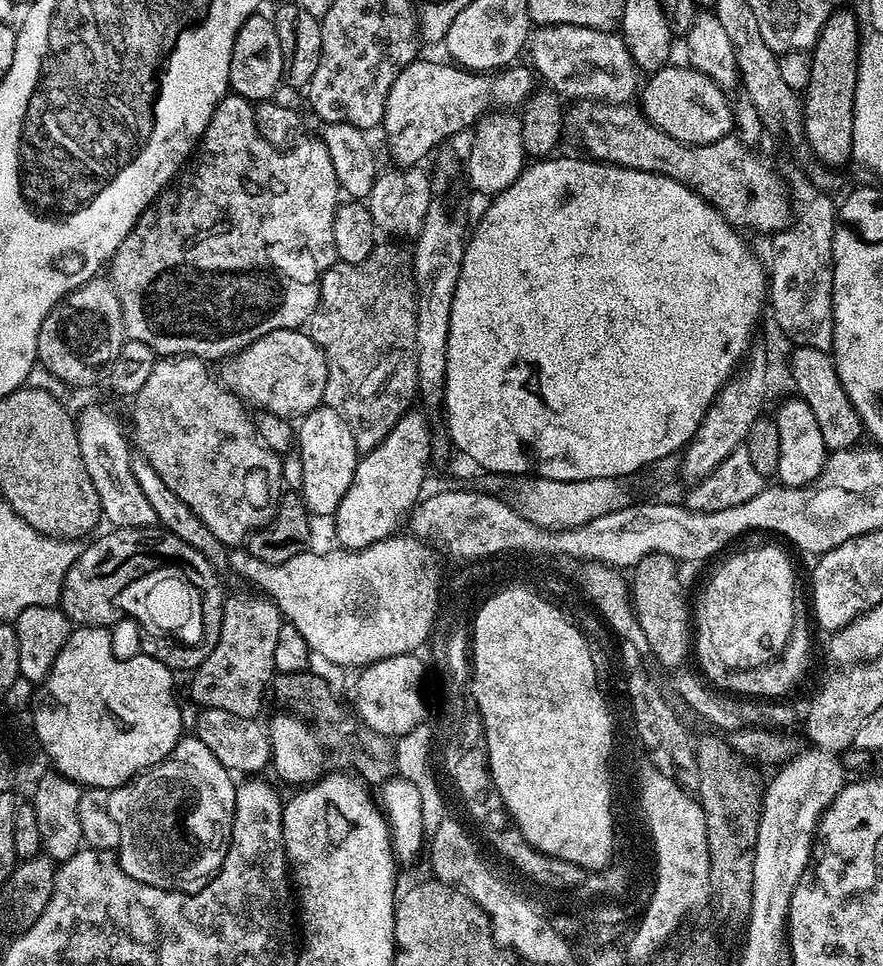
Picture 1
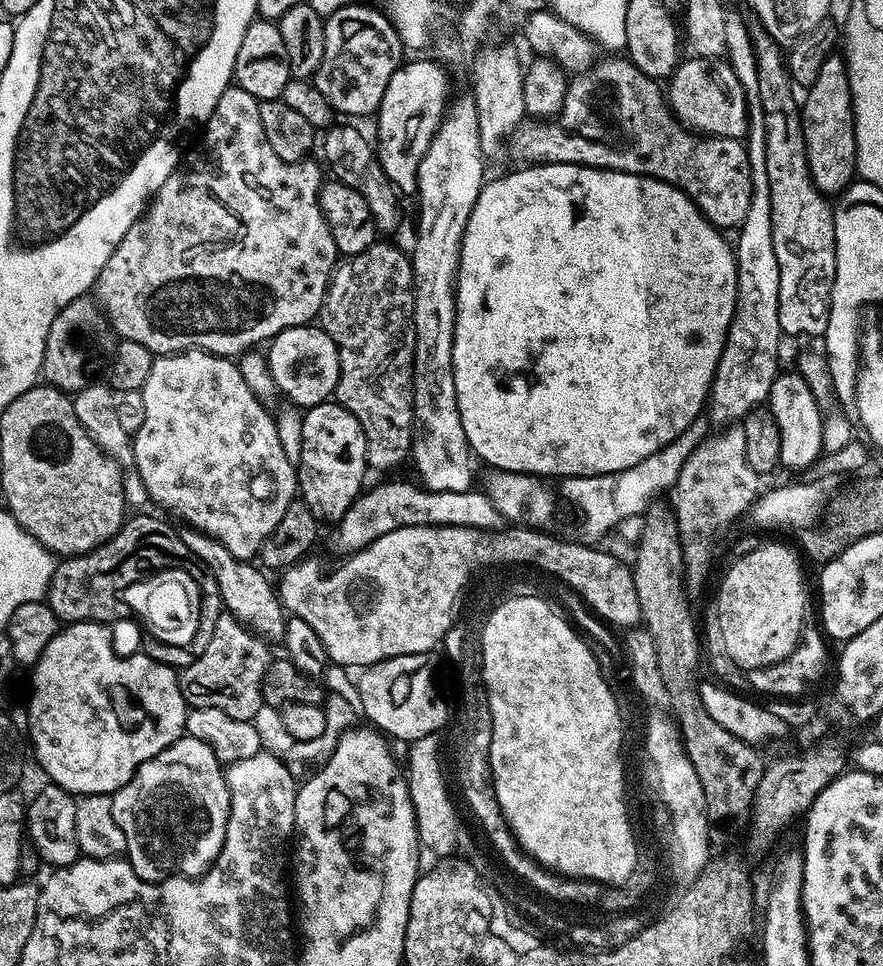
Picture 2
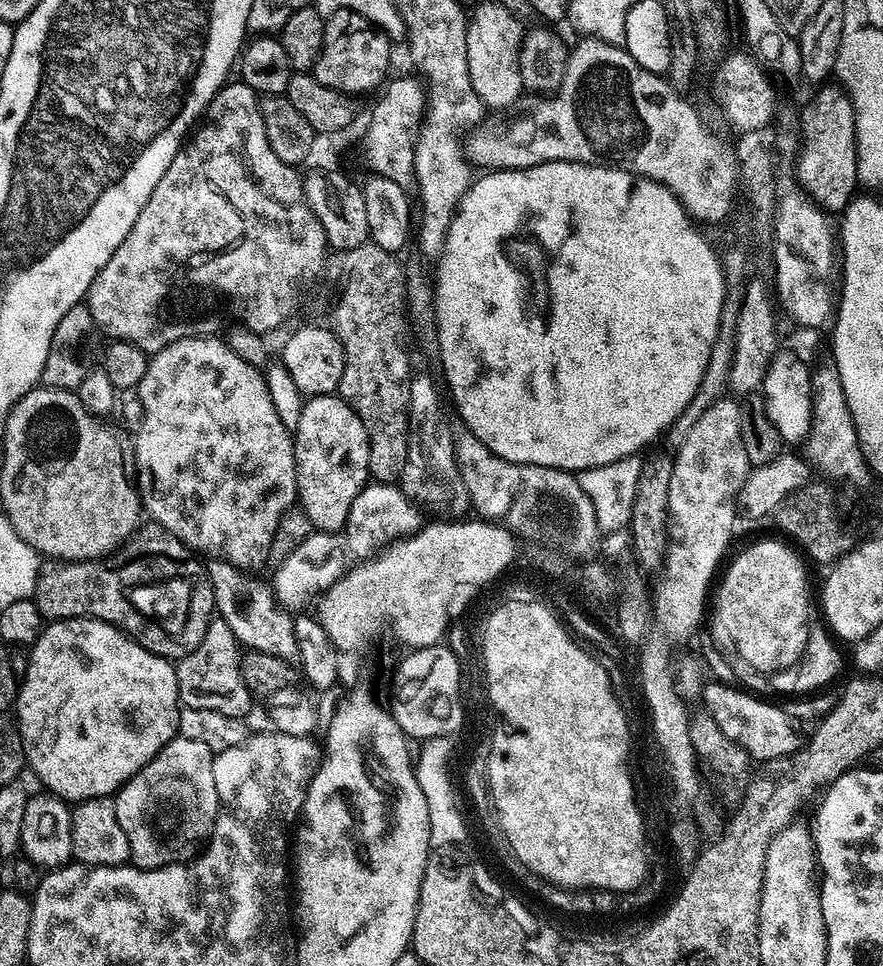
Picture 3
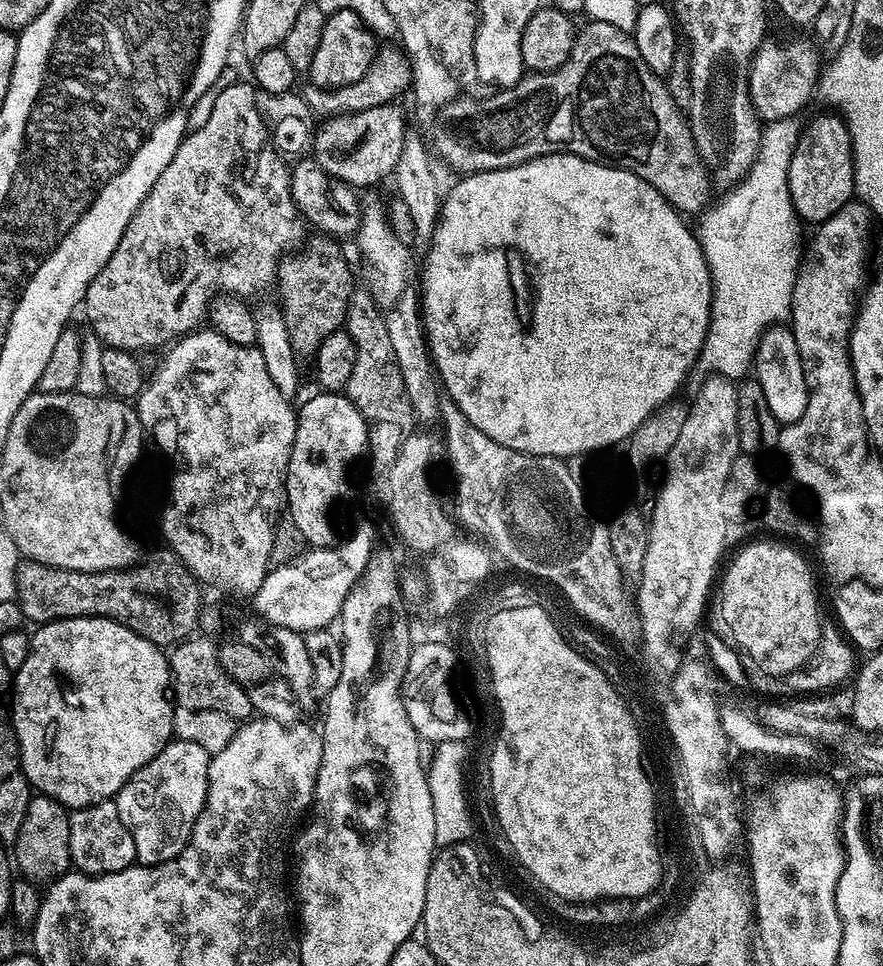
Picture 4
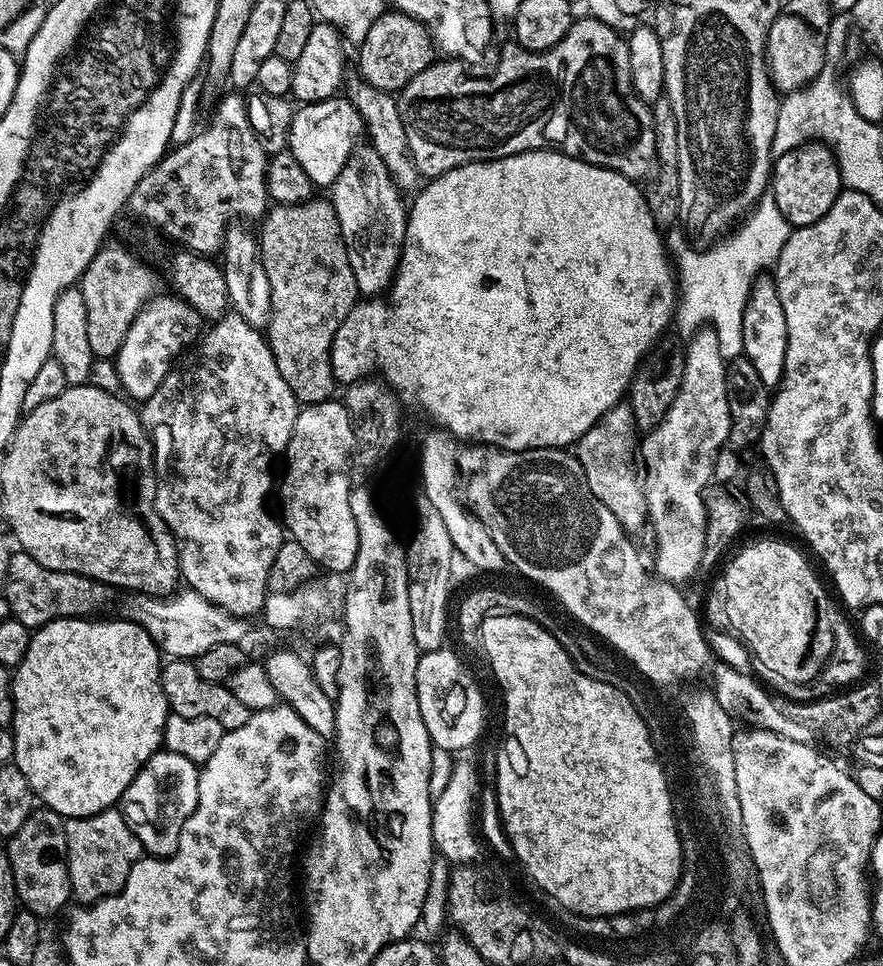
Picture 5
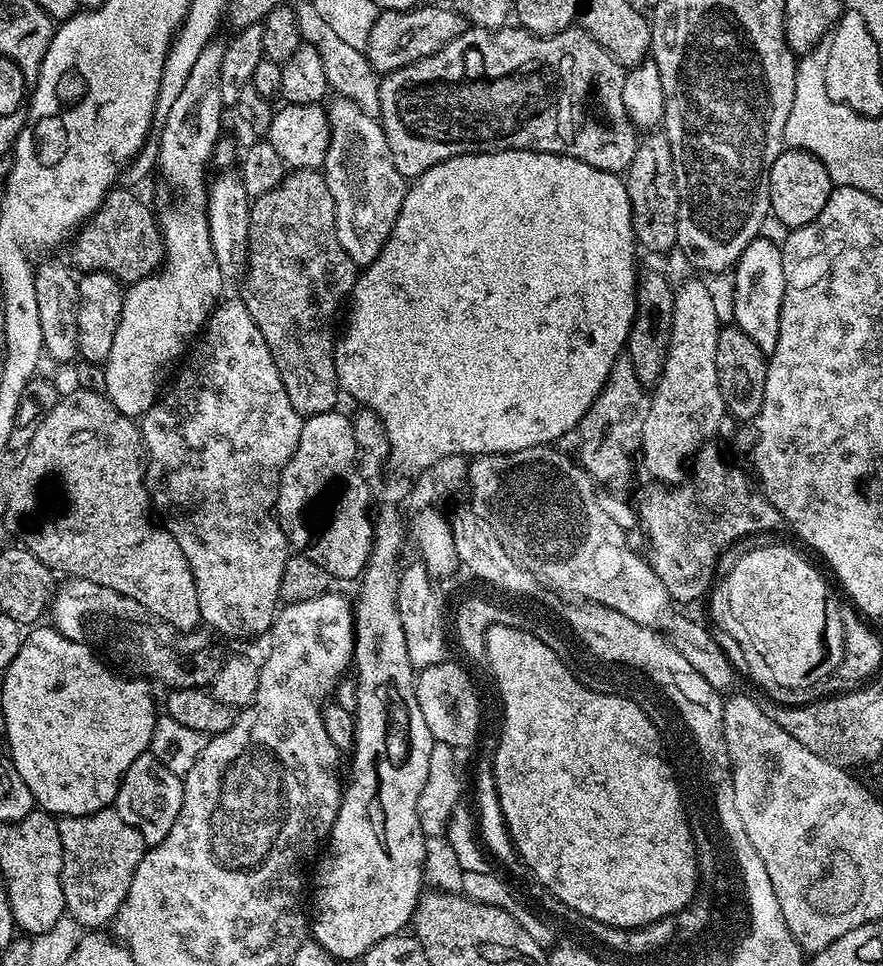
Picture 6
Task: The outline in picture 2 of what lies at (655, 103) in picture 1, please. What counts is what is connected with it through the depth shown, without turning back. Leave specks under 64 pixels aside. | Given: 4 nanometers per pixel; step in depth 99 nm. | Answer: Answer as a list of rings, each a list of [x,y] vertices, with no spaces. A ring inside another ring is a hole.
[[[684,58],[677,64],[666,84],[666,99],[673,116],[685,128],[705,136],[725,136],[731,140],[740,140],[748,134],[748,116],[740,116],[740,96],[736,96],[736,83],[739,80],[732,72],[727,59],[716,58],[709,62],[704,58]]]

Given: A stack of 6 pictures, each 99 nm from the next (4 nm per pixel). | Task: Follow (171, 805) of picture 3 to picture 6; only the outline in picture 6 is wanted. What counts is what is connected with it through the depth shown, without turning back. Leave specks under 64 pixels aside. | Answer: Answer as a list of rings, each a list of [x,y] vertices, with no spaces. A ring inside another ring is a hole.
[[[146,751],[138,758],[134,758],[134,762],[130,762],[130,770],[126,770],[126,774],[122,778],[114,807],[122,819],[130,822],[134,826],[134,830],[138,830],[138,834],[142,834],[145,845],[151,846],[162,843],[166,834],[170,834],[170,826],[174,826],[174,822],[178,818],[178,810],[182,810],[183,797],[184,782],[182,777],[166,770],[166,766],[162,766],[162,762],[158,762],[158,758],[154,758],[151,751]]]

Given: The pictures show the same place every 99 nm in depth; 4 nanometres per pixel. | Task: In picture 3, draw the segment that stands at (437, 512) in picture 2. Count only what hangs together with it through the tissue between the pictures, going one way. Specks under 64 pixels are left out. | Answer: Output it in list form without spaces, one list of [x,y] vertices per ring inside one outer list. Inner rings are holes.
[[[369,482],[354,498],[348,521],[338,532],[313,531],[312,535],[281,564],[275,565],[276,577],[270,587],[276,593],[276,602],[287,610],[304,610],[308,603],[334,586],[357,564],[375,557],[397,539],[398,534],[409,531],[412,524],[413,503],[396,484]]]

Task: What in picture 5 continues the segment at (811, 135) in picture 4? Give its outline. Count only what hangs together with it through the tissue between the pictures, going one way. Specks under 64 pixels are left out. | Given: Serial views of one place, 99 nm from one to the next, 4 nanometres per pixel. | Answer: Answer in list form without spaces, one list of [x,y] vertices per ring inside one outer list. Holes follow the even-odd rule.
[[[808,140],[794,146],[786,154],[775,157],[770,173],[770,197],[776,203],[775,211],[789,220],[792,228],[810,226],[818,222],[834,206],[842,191],[840,164],[827,144]]]

